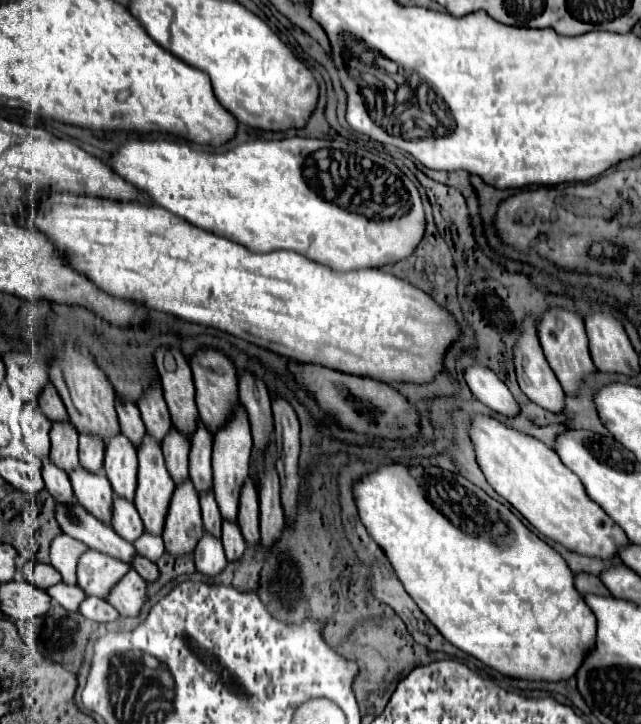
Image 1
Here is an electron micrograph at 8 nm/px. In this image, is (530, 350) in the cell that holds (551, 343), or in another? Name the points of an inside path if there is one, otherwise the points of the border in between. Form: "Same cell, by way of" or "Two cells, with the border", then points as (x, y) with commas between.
Two cells, with the border (537, 326), (538, 339), (545, 358), (547, 358), (547, 362), (549, 362), (549, 366), (553, 369), (555, 376), (559, 379), (566, 395)

